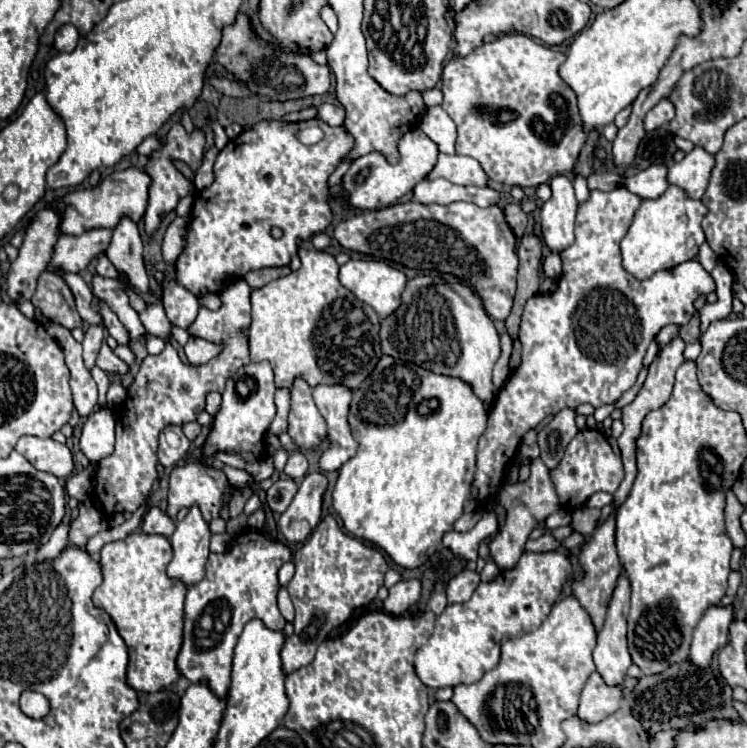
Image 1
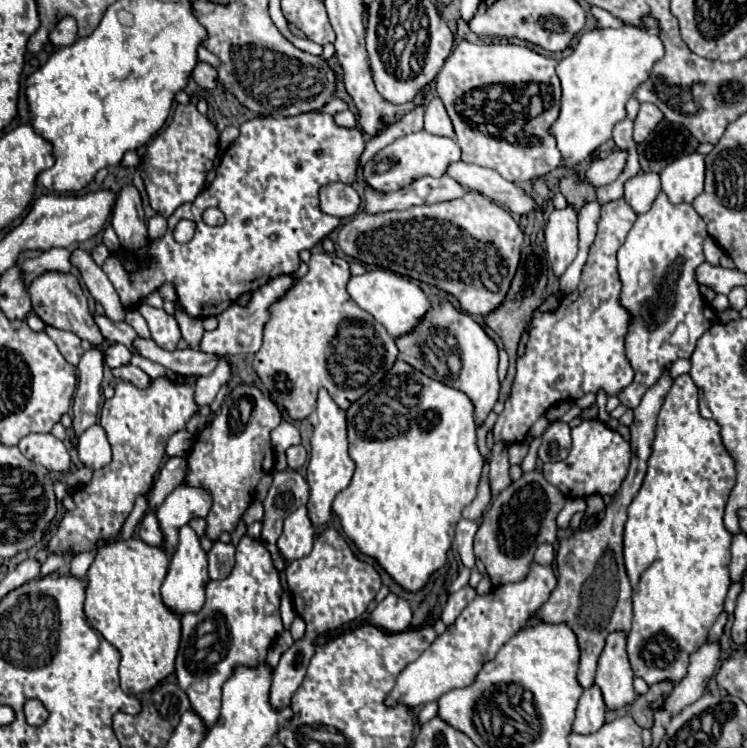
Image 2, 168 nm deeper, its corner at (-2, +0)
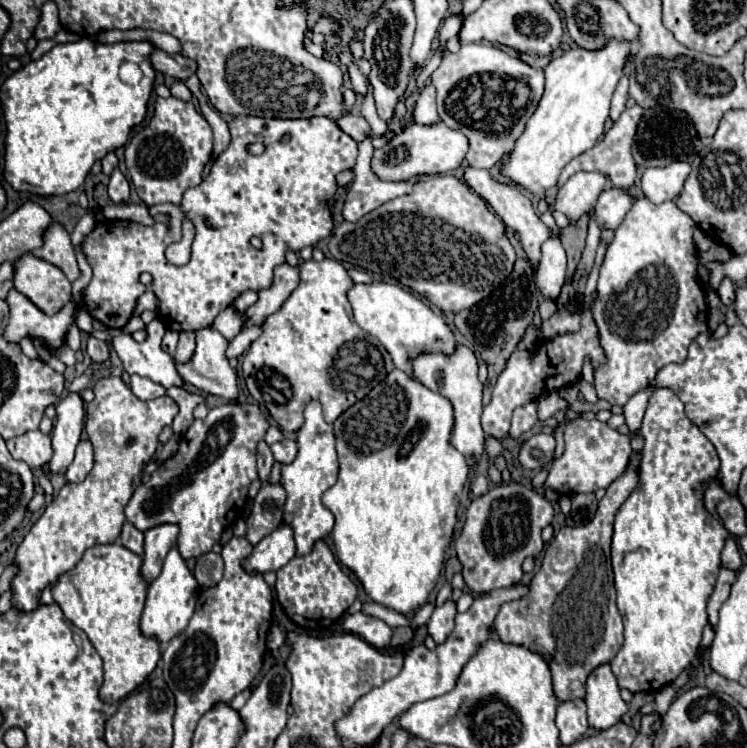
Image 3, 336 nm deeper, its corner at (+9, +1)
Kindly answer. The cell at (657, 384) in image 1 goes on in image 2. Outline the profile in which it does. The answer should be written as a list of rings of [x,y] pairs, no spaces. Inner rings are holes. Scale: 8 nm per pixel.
[[[668,373],[644,393],[642,403],[634,409],[634,423],[630,425],[632,435],[632,463],[628,475],[620,489],[612,495],[612,501],[606,509],[606,517],[600,521],[598,529],[590,531],[574,531],[570,537],[560,541],[556,553],[558,565],[558,585],[552,591],[550,599],[536,611],[536,617],[544,623],[564,623],[568,625],[578,639],[580,645],[580,669],[578,683],[588,689],[594,685],[594,673],[598,665],[598,657],[604,649],[606,637],[614,631],[630,631],[632,621],[632,587],[622,561],[622,531],[626,523],[626,509],[640,491],[648,469],[648,457],[652,455],[652,441],[656,431],[656,417],[664,403],[668,389],[672,387],[672,379]]]

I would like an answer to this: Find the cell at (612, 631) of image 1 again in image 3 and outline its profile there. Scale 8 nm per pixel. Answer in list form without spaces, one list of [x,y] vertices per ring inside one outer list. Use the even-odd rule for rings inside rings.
[[[607,662],[599,664],[589,674],[585,704],[587,704],[589,724],[597,730],[611,728],[627,712],[627,704],[619,694],[617,678]]]

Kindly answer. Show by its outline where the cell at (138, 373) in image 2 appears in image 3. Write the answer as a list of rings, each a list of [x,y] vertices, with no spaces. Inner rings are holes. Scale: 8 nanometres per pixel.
[[[133,374],[129,378],[129,386],[139,400],[153,400],[153,398],[159,398],[165,394],[165,388],[161,384],[155,384],[149,378],[137,376],[137,374]]]

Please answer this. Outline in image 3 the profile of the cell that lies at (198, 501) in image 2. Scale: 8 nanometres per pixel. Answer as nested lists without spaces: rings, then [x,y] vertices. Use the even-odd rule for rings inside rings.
[[[159,524],[145,532],[145,554],[141,574],[147,582],[157,578],[157,572],[161,572],[161,564],[169,548],[177,542],[177,536],[179,536],[177,524]]]

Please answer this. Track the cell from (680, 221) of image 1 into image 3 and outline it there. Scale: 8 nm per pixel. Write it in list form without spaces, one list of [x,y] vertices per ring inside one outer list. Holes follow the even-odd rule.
[[[637,198],[625,220],[615,230],[613,242],[607,246],[603,264],[599,268],[597,300],[593,318],[599,326],[601,346],[607,354],[607,364],[595,370],[597,396],[609,404],[625,406],[627,400],[645,388],[657,372],[671,362],[681,362],[695,336],[707,332],[707,304],[703,290],[697,284],[699,254],[693,244],[697,224],[677,208],[675,202],[653,204],[649,198]]]

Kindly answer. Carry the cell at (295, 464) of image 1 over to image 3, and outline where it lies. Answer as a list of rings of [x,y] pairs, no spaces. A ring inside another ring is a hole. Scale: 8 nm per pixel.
[[[285,438],[285,440],[277,442],[277,444],[273,444],[271,450],[273,450],[273,456],[275,456],[277,462],[291,464],[295,460],[295,456],[297,456],[297,442]]]

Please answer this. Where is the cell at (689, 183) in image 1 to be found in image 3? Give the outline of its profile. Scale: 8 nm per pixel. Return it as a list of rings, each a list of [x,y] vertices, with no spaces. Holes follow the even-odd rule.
[[[671,162],[663,168],[647,168],[641,178],[643,194],[653,202],[661,204],[665,200],[675,200],[683,190],[685,180],[691,174],[691,166],[687,162]]]

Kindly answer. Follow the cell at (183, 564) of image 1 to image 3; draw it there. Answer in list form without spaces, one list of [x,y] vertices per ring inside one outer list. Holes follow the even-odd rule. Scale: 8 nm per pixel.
[[[173,546],[163,562],[161,574],[149,584],[147,602],[145,602],[145,610],[143,610],[143,618],[141,618],[141,632],[145,636],[157,638],[159,642],[167,642],[173,636],[181,634],[185,630],[185,626],[189,624],[189,618],[193,616],[197,594],[199,594],[199,584],[197,584],[195,576],[191,574],[187,562],[177,552],[177,546]]]

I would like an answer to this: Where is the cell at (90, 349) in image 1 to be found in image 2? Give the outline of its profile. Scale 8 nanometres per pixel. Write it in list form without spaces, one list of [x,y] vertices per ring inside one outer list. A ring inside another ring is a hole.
[[[98,347],[86,351],[78,363],[78,389],[72,403],[72,431],[76,439],[98,421],[98,405],[102,399],[102,367],[104,357]]]

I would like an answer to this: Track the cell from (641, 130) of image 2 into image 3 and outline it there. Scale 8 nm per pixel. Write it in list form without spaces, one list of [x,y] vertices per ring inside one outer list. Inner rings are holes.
[[[631,106],[631,108],[625,108],[625,112],[619,116],[619,120],[611,126],[611,130],[603,136],[603,140],[599,144],[595,144],[591,150],[583,152],[581,156],[577,156],[575,160],[571,160],[565,168],[563,168],[563,174],[559,178],[559,186],[573,174],[573,172],[579,172],[579,170],[599,170],[603,172],[605,176],[611,178],[613,186],[617,188],[629,188],[633,182],[635,182],[635,164],[633,164],[633,156],[631,156],[631,142],[633,142],[633,136],[637,132],[637,124],[641,120],[641,114],[643,114],[643,108],[641,106]]]

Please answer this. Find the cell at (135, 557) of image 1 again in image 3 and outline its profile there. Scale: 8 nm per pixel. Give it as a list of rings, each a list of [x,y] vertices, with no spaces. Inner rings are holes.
[[[119,542],[93,546],[73,570],[59,576],[53,588],[53,598],[65,618],[87,634],[103,660],[105,680],[99,696],[109,704],[119,704],[129,692],[141,686],[161,660],[159,640],[141,632],[141,614],[147,596],[147,580],[141,574],[141,564],[141,556],[129,552]]]

